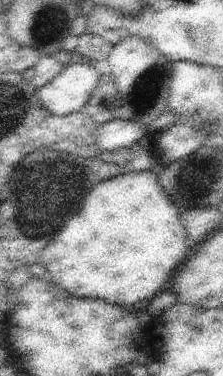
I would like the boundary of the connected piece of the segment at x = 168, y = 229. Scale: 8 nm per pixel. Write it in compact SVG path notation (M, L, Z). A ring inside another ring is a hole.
M157 169L128 171L126 174L120 174L112 179L101 181L90 190L90 193L86 194L86 201L82 203L82 209L80 209L78 213L74 213L74 215L64 223L62 229L52 238L52 241L50 241L46 249L42 252L41 263L46 266L49 279L54 280L58 285L62 285L68 293L72 293L72 295L76 295L76 297L104 299L104 301L108 301L108 303L132 307L132 305L136 305L136 303L150 301L152 297L156 297L160 291L168 286L166 281L174 277L176 265L180 265L180 263L184 261L188 248L188 233L181 218L181 212L177 206L174 205L171 196L166 193L166 190L160 185L159 171Z

